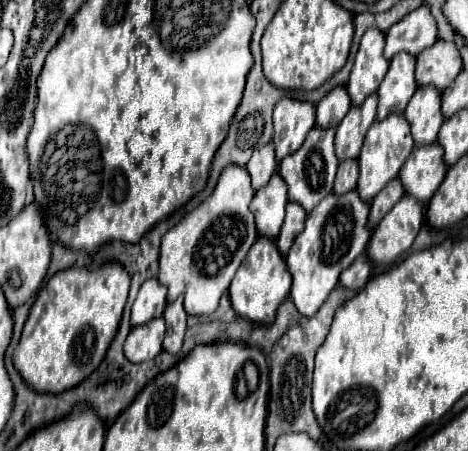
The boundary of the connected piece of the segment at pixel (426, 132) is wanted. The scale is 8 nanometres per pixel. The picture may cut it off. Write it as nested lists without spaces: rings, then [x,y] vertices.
[[[418,87],[404,111],[404,117],[410,123],[410,133],[412,133],[412,139],[416,145],[434,143],[438,129],[444,123],[444,117],[440,111],[438,89]]]

